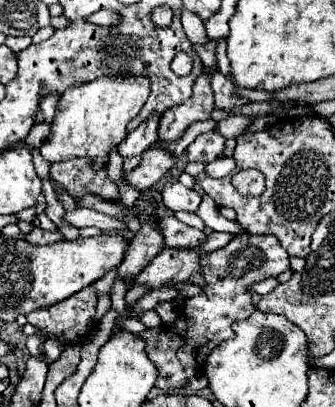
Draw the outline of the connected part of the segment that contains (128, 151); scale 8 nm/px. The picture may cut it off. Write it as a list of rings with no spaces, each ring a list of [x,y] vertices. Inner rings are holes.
[[[152,113],[152,117],[148,117],[148,121],[144,121],[136,131],[128,133],[128,137],[118,145],[118,153],[124,159],[126,157],[140,157],[156,141],[158,123],[160,123],[160,117],[156,117]]]

